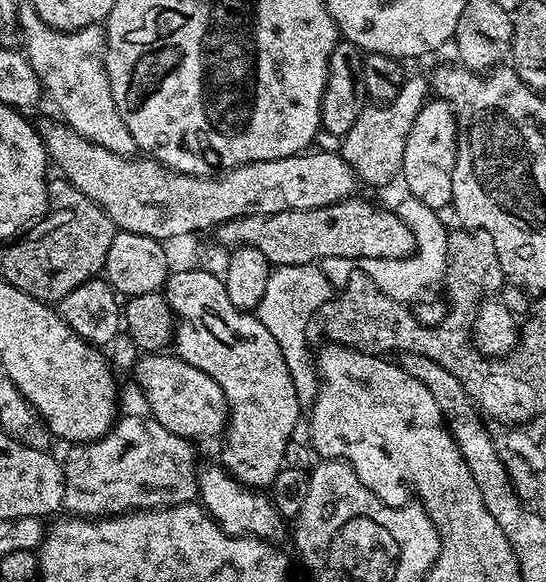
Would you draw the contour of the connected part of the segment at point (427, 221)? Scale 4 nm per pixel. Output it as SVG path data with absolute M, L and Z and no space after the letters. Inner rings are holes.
M409 195L395 204L394 210L400 219L412 229L413 236L416 237L417 245L414 254L406 259L366 258L359 260L358 271L371 277L377 288L397 303L417 305L421 302L429 302L433 298L432 293L448 273L449 230L440 221L437 211Z

